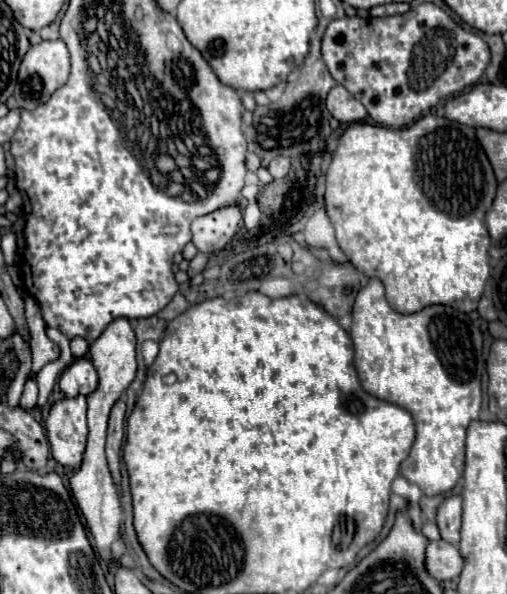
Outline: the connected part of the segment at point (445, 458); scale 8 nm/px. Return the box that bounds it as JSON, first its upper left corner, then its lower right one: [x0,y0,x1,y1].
[349,278,485,496]

